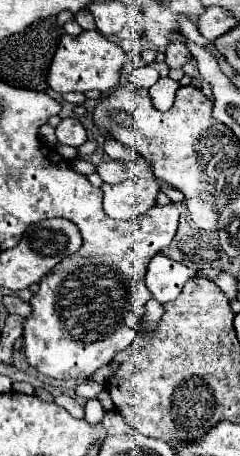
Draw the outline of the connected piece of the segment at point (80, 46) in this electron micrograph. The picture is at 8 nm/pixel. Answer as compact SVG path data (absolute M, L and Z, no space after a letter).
M83 31L77 37L71 37L65 33L61 37L55 57L51 61L47 83L53 91L59 91L59 93L67 93L67 91L85 93L91 89L107 91L107 89L117 87L117 83L121 79L121 69L127 61L129 61L129 57L125 55L125 51L117 43L103 37L99 31Z

